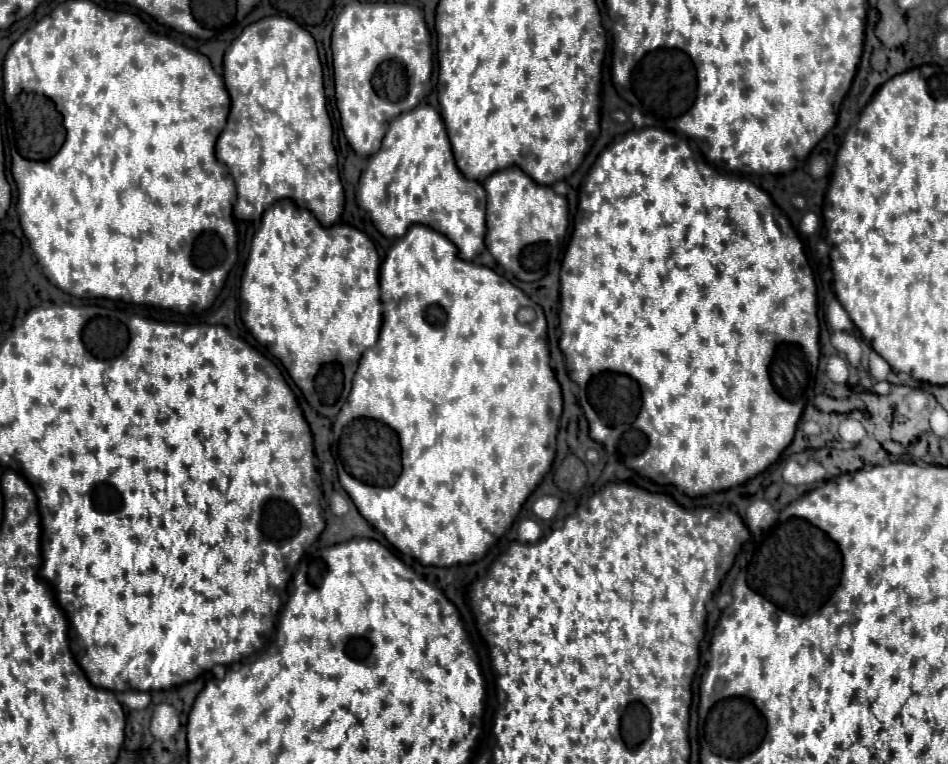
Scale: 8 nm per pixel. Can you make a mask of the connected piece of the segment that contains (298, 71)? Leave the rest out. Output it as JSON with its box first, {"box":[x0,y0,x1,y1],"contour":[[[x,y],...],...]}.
{"box":[215,16,343,226],"contour":[[[287,16],[261,18],[261,20],[253,22],[253,24],[249,24],[241,32],[241,36],[237,40],[233,40],[231,48],[225,52],[223,78],[225,78],[227,90],[231,94],[231,112],[229,112],[225,130],[221,132],[221,136],[217,140],[215,152],[217,152],[217,160],[223,162],[231,170],[231,176],[233,176],[235,186],[237,186],[237,202],[235,202],[235,208],[233,208],[235,218],[239,218],[239,220],[259,220],[261,214],[273,202],[277,202],[281,198],[291,198],[291,200],[297,202],[299,208],[313,212],[323,226],[335,224],[339,220],[341,212],[343,212],[343,186],[341,186],[341,178],[339,178],[339,168],[337,168],[337,178],[335,178],[337,154],[335,154],[335,148],[333,148],[333,126],[331,126],[331,118],[329,118],[327,106],[325,106],[327,102],[325,102],[325,90],[323,90],[323,68],[321,68],[321,60],[319,60],[319,52],[317,52],[317,44],[315,44],[313,36],[305,28],[301,28],[295,20],[291,20]]]}

